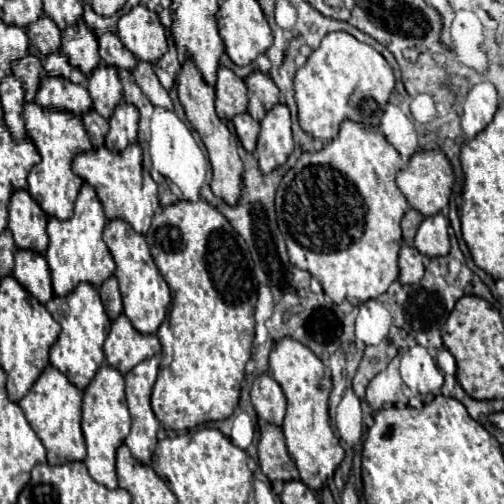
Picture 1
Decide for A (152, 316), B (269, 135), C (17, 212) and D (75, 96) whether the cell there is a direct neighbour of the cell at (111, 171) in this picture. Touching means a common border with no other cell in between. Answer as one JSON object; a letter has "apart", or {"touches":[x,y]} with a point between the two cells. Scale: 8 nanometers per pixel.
{"A":{"touches":[128,223]},"B":"apart","C":"apart","D":"apart"}

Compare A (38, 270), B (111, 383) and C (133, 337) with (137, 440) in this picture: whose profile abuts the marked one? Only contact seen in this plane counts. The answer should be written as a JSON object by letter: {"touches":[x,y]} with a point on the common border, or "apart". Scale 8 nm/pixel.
{"A":"apart","B":{"touches":[127,408]},"C":{"touches":[141,361]}}

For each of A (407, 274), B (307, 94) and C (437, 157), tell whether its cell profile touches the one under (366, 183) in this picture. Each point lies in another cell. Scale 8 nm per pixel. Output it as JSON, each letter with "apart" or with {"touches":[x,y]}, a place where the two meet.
{"A":{"touches":[397,261]},"B":{"touches":[350,121]},"C":{"touches":[400,189]}}

